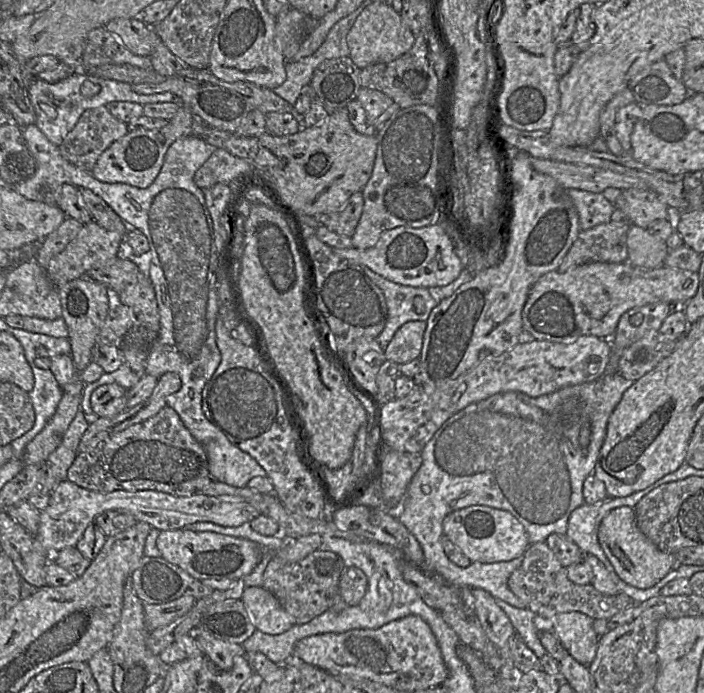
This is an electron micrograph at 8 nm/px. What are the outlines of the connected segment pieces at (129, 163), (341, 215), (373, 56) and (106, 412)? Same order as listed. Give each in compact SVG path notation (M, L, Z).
M181 105L181 109L165 127L128 132L100 155L91 174L105 183L126 183L141 189L149 187L163 166L168 148L176 140L190 135L194 120L195 116Z
M356 192L350 196L342 210L319 213L313 217L328 230L338 235L351 237L360 220L363 204L362 192Z
M372 3L356 19L347 35L349 57L360 69L370 65L392 62L407 53L415 42L415 35L403 23L400 13L392 5Z
M103 384L91 394L92 410L99 418L113 418L126 409L127 393L119 384Z

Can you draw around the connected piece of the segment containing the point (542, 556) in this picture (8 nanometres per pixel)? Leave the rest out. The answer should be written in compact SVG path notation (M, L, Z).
M546 541L530 544L523 555L521 565L509 576L507 585L526 608L550 620L565 612L581 612L593 619L610 619L639 603L623 592L605 595L591 584L579 585L572 582L568 578L567 568L560 563Z

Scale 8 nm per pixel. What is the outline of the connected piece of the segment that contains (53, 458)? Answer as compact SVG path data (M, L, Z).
M79 410L70 423L60 445L49 455L48 463L54 474L61 480L66 479L67 470L76 457L80 441L89 425L84 413Z

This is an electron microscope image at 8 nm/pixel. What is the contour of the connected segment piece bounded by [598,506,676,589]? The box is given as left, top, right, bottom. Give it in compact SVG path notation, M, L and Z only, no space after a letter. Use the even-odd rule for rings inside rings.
M629 506L615 508L603 518L598 529L598 539L619 577L639 589L656 585L672 570L676 561L675 554L660 550L644 535L637 524L634 508Z

